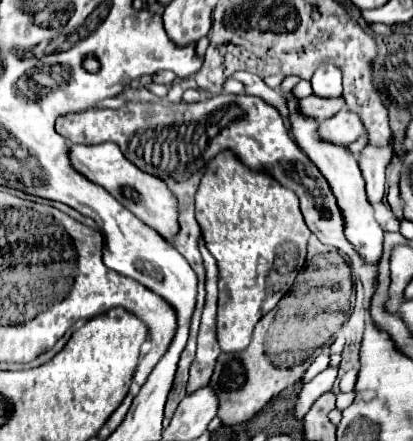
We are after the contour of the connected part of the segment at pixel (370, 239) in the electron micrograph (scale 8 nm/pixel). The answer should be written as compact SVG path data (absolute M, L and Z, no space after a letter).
M285 93L287 99L287 109L289 109L289 125L291 125L291 133L297 141L297 145L309 155L309 159L317 165L317 169L325 175L325 179L329 181L333 193L337 195L337 205L341 207L341 213L345 215L345 237L349 239L349 243L355 245L355 249L361 253L363 257L363 265L359 269L363 287L365 287L365 299L369 301L373 297L375 291L375 277L377 277L377 259L381 255L381 247L383 247L383 229L379 227L379 223L373 217L373 207L367 201L365 195L365 181L361 177L357 159L351 155L351 151L347 147L329 143L325 139L321 139L317 135L317 127L319 121L313 117L307 117L299 111L299 101L293 97L293 93Z

